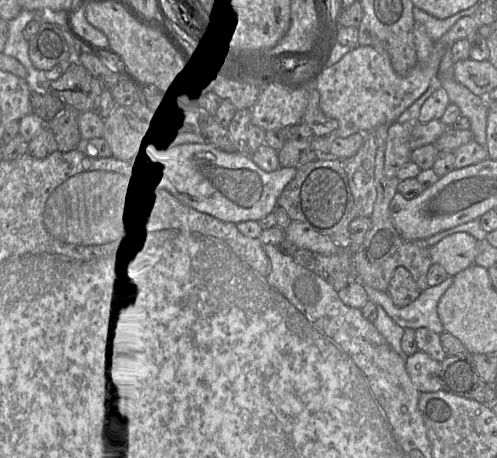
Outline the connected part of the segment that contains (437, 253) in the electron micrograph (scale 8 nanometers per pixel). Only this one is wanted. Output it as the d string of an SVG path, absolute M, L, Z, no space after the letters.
M467 233L448 235L430 247L431 259L453 277L475 264L478 244L479 241Z

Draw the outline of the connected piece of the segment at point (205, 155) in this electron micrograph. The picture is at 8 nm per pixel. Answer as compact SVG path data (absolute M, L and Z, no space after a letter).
M198 142L154 151L150 171L180 202L221 221L237 224L259 221L274 212L280 194L293 180L297 169L279 167L266 172L254 163L251 156L226 152L208 142Z

